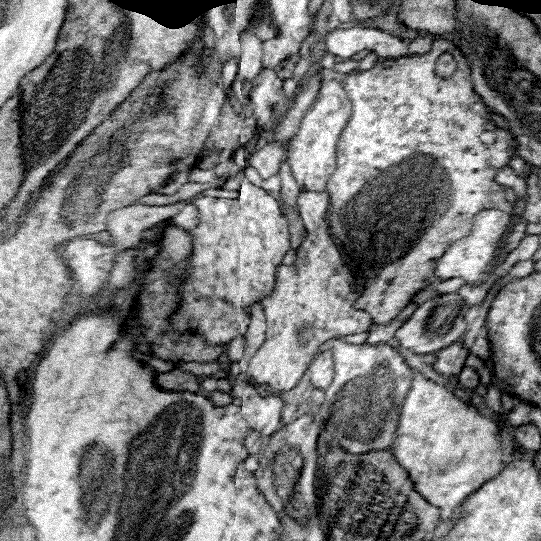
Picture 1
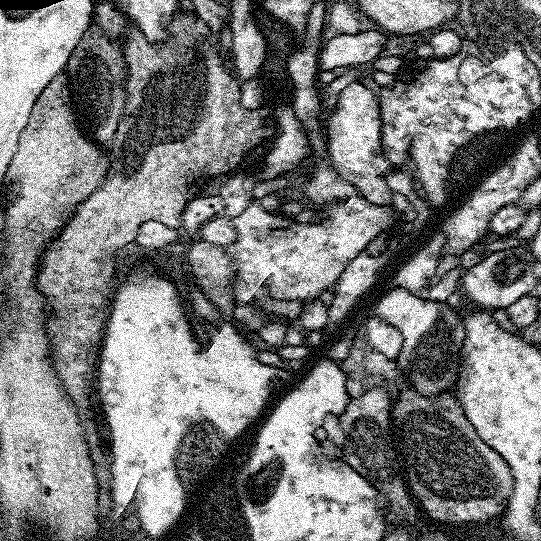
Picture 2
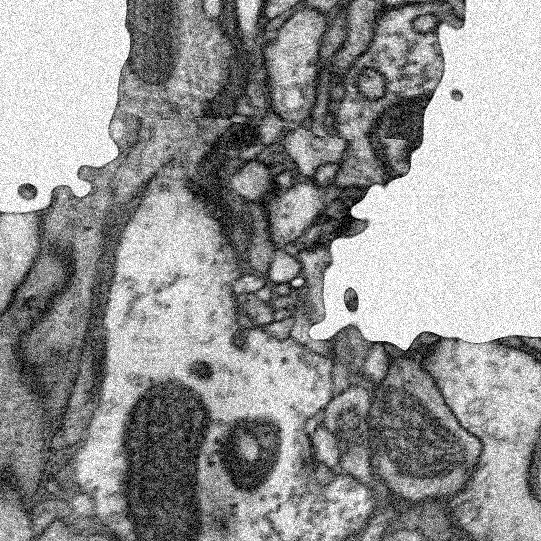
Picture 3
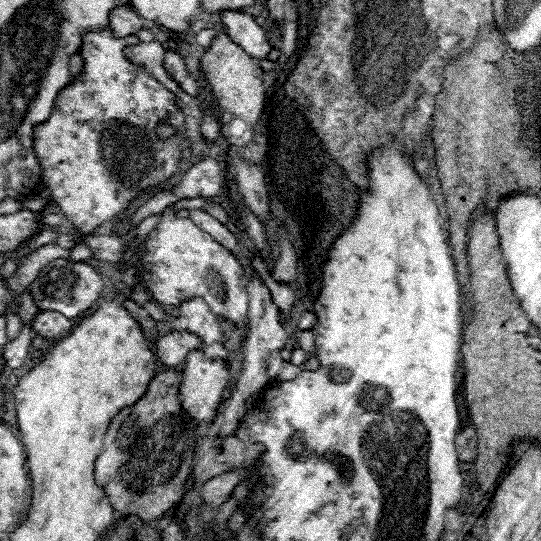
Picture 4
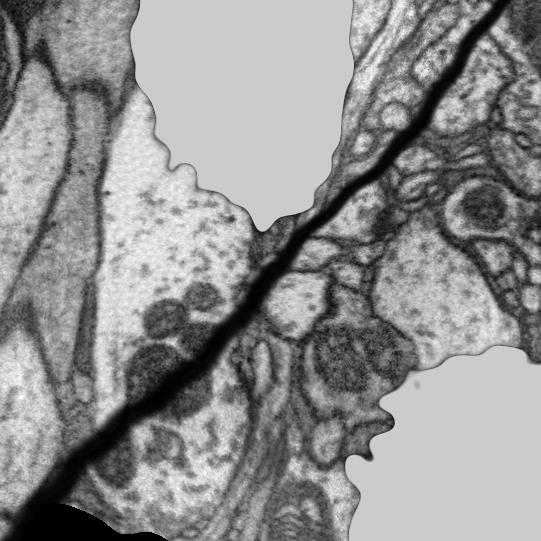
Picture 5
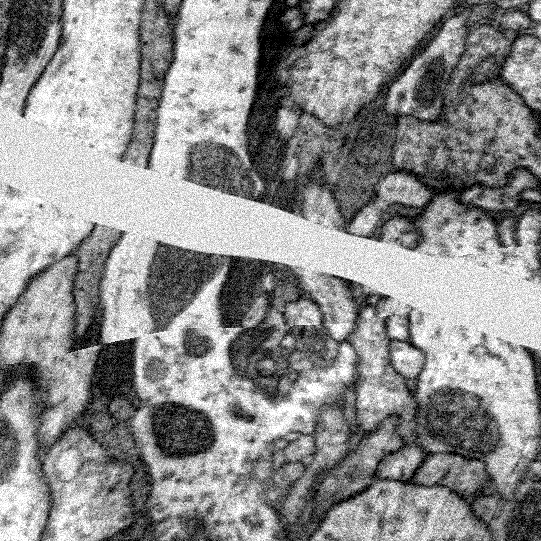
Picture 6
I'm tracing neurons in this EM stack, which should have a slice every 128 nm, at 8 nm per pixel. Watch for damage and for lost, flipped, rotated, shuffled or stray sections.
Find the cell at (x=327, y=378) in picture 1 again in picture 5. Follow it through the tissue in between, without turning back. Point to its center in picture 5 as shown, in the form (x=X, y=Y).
(x=349, y=274)

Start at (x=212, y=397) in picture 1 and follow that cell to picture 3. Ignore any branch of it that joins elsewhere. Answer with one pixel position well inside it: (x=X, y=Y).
(x=282, y=329)

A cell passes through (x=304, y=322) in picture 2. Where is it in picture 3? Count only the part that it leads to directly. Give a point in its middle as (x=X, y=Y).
(x=284, y=270)

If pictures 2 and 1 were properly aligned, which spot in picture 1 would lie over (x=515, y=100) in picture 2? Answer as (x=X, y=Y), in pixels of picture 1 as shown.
(x=453, y=128)

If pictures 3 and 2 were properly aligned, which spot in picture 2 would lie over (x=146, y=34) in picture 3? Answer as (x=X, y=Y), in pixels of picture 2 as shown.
(x=171, y=92)

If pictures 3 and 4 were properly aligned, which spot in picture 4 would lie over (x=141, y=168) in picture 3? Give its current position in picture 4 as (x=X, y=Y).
(x=436, y=205)

